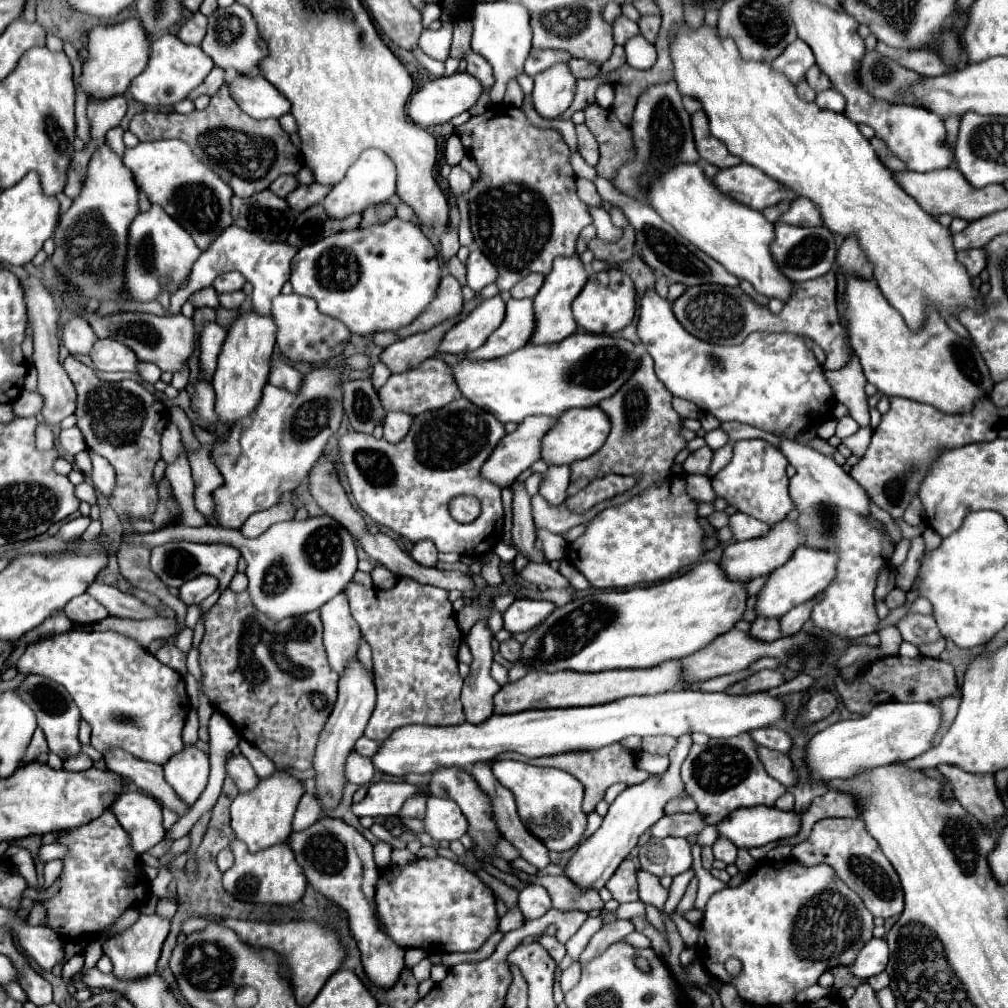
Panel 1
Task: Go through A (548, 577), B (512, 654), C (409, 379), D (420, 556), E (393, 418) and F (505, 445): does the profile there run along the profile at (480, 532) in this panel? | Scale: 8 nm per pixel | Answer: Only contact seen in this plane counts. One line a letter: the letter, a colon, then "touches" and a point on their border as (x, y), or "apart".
A: apart
B: apart
C: touches (439, 408)
D: touches (431, 541)
E: touches (402, 439)
F: touches (486, 461)

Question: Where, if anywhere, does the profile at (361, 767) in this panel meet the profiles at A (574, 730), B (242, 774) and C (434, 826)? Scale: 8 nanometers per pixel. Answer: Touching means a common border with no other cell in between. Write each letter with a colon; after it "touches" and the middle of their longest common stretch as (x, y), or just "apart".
A: touches (371, 764)
B: apart
C: apart

